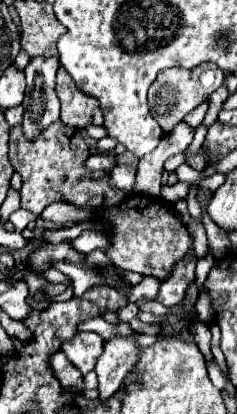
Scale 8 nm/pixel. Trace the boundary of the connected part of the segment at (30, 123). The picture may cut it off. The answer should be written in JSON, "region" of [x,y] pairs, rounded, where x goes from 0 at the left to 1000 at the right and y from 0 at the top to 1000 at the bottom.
{"region":[[[131,140],[105,164],[105,275],[97,319],[148,333],[190,304],[249,285],[249,237],[232,227],[232,179],[249,169],[249,140]]]}

